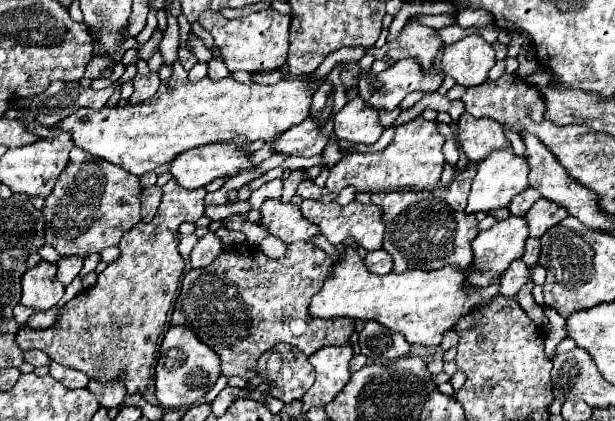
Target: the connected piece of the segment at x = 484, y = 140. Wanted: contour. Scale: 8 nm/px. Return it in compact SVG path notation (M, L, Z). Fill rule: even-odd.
M463 114L457 122L457 138L471 162L481 162L489 152L509 146L501 124L493 124L489 118L473 118Z

